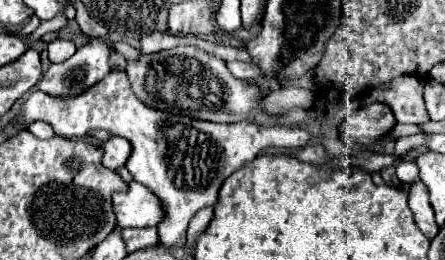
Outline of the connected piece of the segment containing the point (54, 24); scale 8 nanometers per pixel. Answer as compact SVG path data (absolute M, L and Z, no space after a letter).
M56 16L56 18L48 20L48 22L40 22L37 30L30 35L30 41L40 39L40 36L44 36L46 32L56 32L56 30L60 30L64 24L66 24L66 18L62 18L62 16Z

